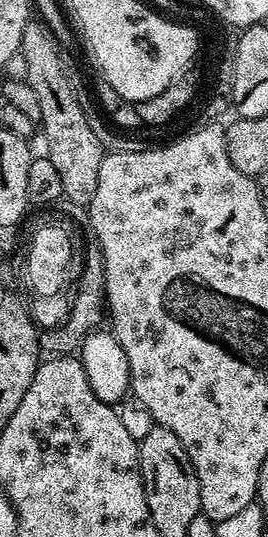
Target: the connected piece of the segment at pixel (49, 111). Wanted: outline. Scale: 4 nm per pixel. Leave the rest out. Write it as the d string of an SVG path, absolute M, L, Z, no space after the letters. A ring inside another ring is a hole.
M30 21L27 29L23 29L19 54L23 61L27 61L25 79L31 89L35 89L35 97L39 97L39 127L45 130L45 143L49 146L47 157L63 181L63 196L88 208L91 197L95 197L95 185L99 185L99 165L104 161L107 151L101 148L101 139L96 129L89 124L73 92L73 83L65 72L65 59L61 56L61 47L52 29L45 23Z

